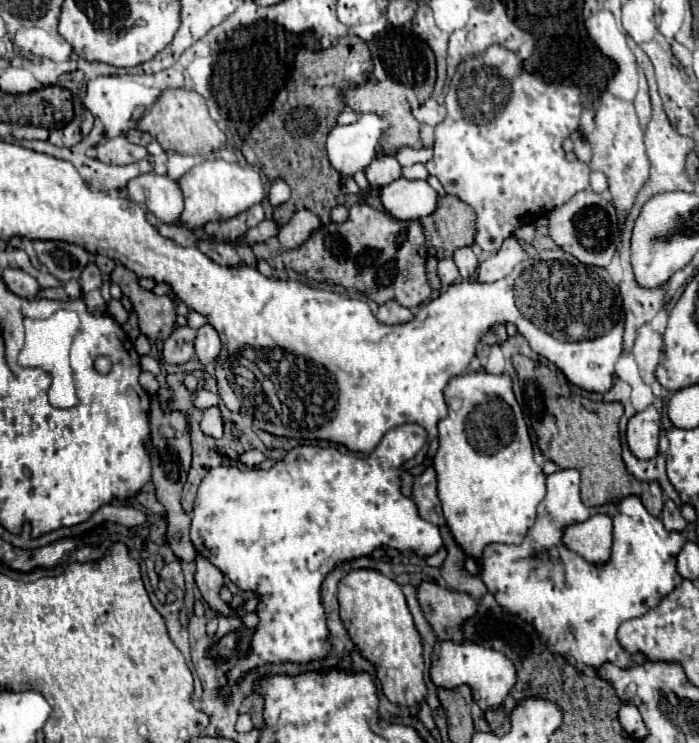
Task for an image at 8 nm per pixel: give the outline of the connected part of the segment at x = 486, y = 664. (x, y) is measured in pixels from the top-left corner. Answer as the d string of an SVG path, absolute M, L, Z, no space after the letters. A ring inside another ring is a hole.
M452 639L436 641L430 665L430 679L438 689L458 689L460 685L468 685L472 689L472 701L482 711L494 711L510 693L514 683L518 681L516 665L500 651L482 647L472 641L454 643Z

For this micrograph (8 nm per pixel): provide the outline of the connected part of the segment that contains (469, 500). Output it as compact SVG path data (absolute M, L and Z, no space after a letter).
M486 371L460 375L450 379L444 397L448 419L438 423L440 447L434 457L434 469L438 475L438 497L456 543L472 559L480 559L484 547L490 543L520 545L528 529L536 523L536 509L546 493L546 475L542 467L534 463L532 439L522 407L514 397L512 379L508 375L492 375Z

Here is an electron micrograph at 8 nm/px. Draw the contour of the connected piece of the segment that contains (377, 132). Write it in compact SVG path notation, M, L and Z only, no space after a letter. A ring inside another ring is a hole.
M364 113L356 123L336 125L326 143L328 159L332 167L348 177L356 171L364 171L368 163L378 155L378 141L386 131L386 121L376 113Z

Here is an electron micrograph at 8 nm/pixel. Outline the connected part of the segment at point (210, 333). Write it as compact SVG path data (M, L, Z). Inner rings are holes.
M202 325L198 329L196 341L194 341L194 349L196 349L196 357L200 363L210 363L218 357L220 353L220 337L216 333L216 329L212 325Z

